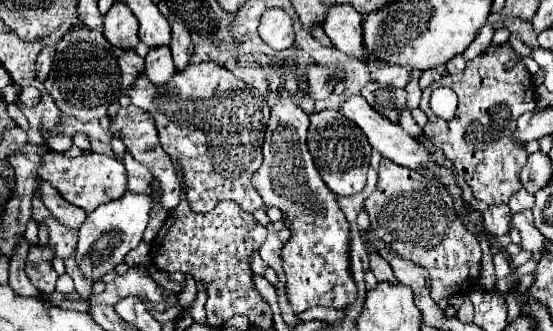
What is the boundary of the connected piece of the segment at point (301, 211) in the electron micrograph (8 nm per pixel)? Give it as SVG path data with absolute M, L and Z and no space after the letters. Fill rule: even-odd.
M277 98L271 106L271 118L265 130L265 142L263 142L263 164L261 168L251 176L251 182L259 196L263 198L265 206L275 206L283 212L285 226L291 230L291 238L281 248L281 260L283 260L283 272L287 276L287 302L293 308L295 314L305 312L313 306L331 306L331 308L347 308L357 300L357 284L351 274L351 258L349 258L349 224L345 220L345 214L339 208L337 196L325 186L321 176L317 174L317 168L311 160L311 154L307 150L307 128L309 128L309 116L289 98Z

